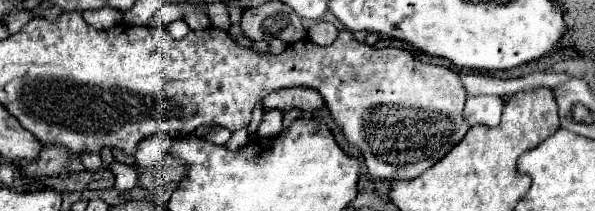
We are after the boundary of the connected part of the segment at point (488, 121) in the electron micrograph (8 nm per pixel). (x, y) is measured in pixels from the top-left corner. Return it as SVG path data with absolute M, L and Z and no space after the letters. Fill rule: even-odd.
M468 96L466 108L464 108L464 120L470 126L482 124L488 128L494 128L500 124L504 102L500 96Z

